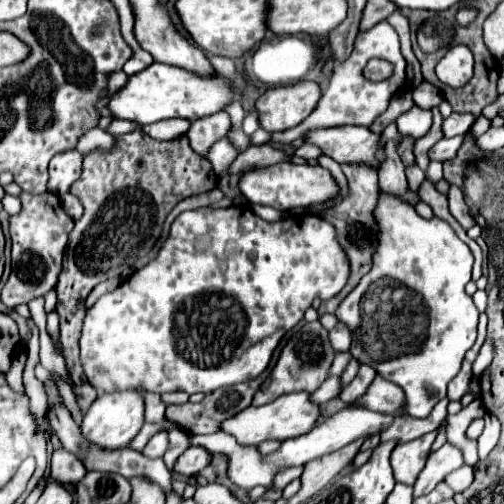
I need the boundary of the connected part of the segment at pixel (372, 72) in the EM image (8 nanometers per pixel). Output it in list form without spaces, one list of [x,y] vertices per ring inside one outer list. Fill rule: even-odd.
[[[372,59],[363,72],[366,79],[372,82],[380,81],[380,79],[387,79],[391,76],[393,65],[382,59]]]

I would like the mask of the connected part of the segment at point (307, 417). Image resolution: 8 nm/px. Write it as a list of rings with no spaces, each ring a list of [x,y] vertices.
[[[294,392],[294,394],[284,394],[282,398],[276,398],[274,402],[258,406],[258,408],[248,406],[234,418],[228,418],[226,422],[222,422],[222,430],[232,434],[240,444],[258,446],[260,442],[270,440],[270,438],[282,442],[288,438],[298,438],[302,434],[308,434],[318,424],[320,418],[322,418],[322,410],[316,402],[310,400],[310,394]]]

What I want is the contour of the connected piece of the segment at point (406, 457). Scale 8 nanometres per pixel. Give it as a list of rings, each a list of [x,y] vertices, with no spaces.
[[[436,432],[424,434],[422,438],[416,438],[406,444],[398,444],[392,450],[392,470],[394,470],[394,480],[412,486],[422,472],[422,466],[426,464],[428,452],[432,448],[432,442],[436,438]]]

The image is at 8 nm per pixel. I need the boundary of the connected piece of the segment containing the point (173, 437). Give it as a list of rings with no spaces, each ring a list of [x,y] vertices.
[[[174,428],[174,430],[168,432],[168,440],[170,440],[170,446],[168,446],[166,454],[164,454],[164,462],[172,472],[176,458],[190,448],[190,440],[188,440],[188,436],[186,436],[182,430],[178,430],[178,428]]]

